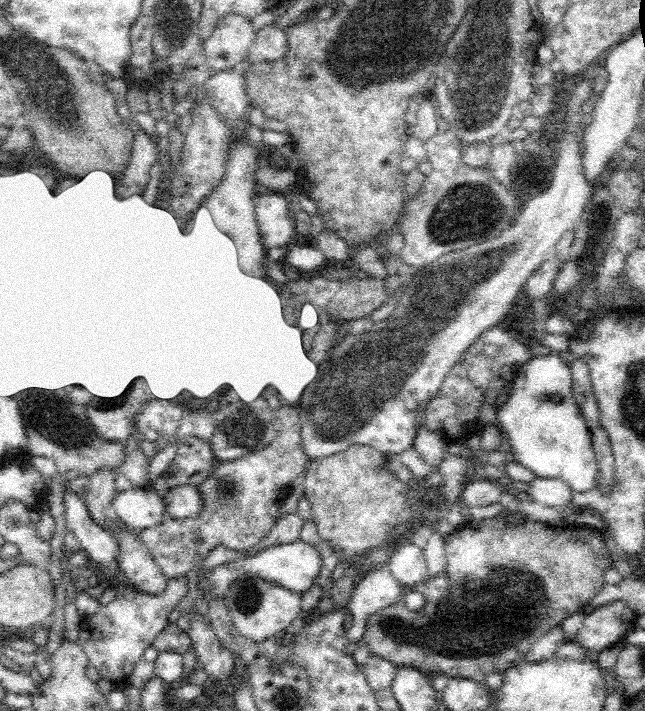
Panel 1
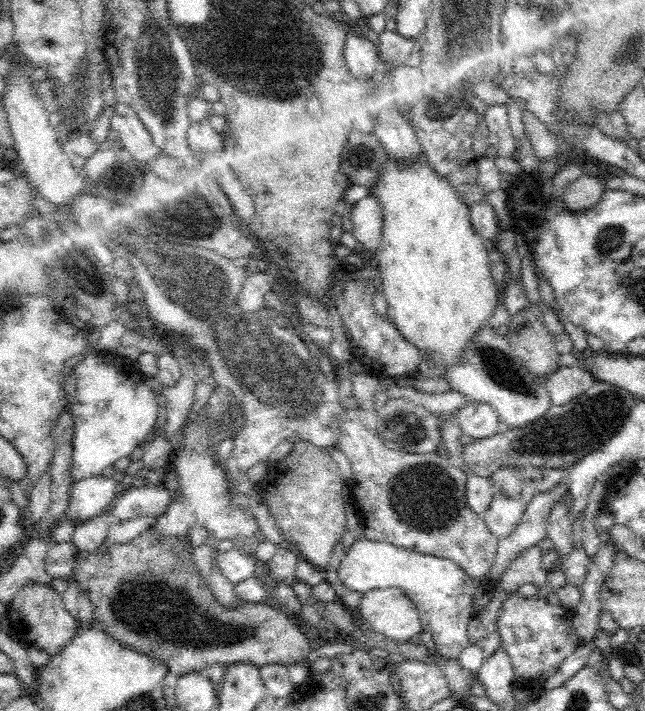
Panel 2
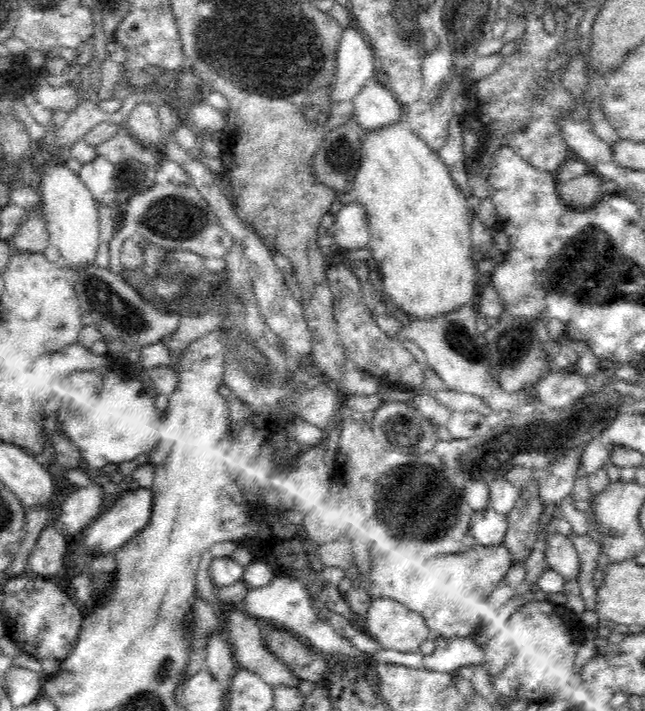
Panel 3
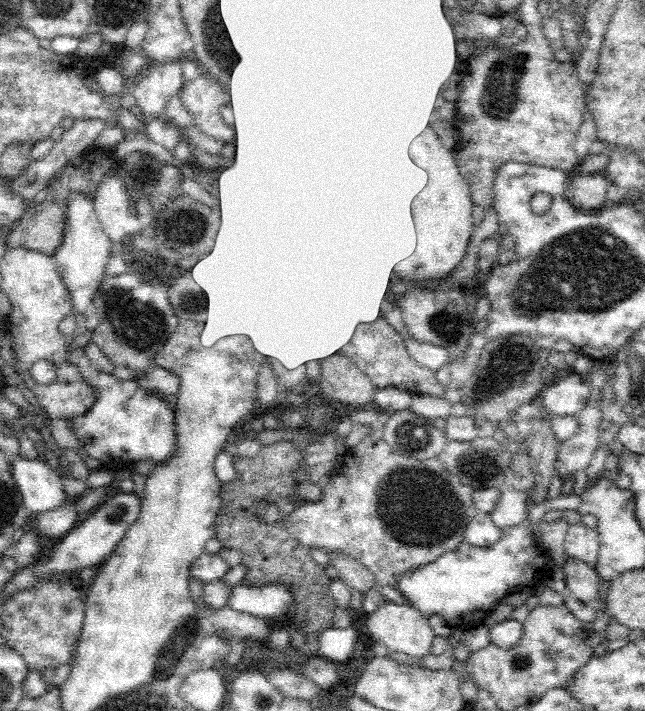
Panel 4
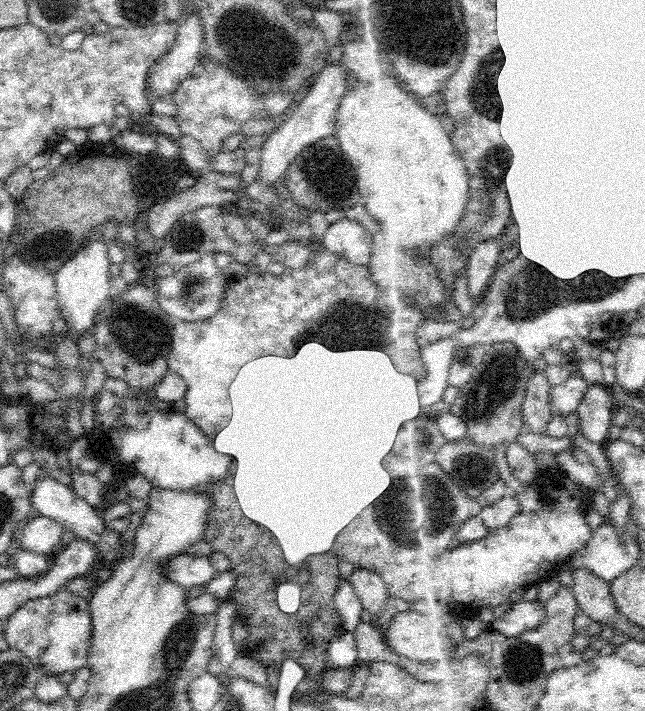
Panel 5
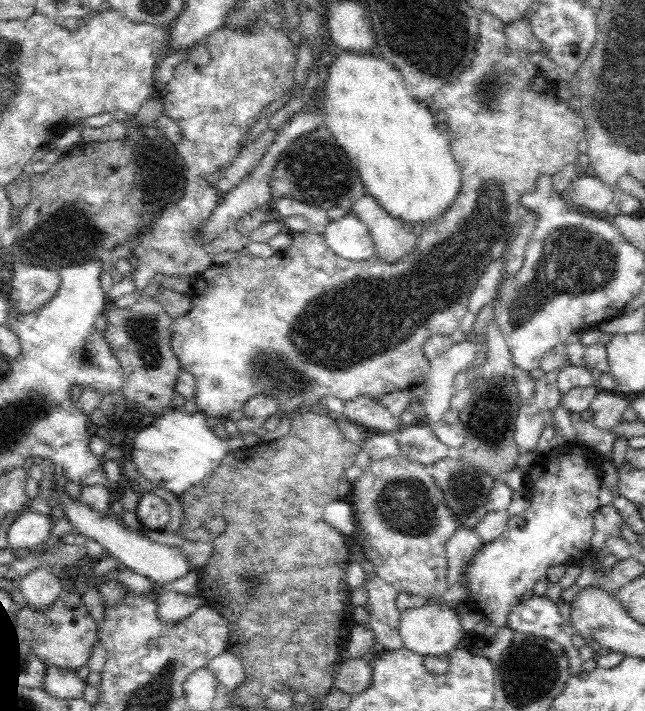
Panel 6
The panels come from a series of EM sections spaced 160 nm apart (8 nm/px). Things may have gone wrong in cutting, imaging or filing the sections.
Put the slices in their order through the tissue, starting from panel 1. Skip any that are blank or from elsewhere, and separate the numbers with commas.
1, 2, 3, 4, 5, 6

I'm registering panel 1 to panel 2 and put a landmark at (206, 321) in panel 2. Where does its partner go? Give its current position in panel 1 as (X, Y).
(442, 323)

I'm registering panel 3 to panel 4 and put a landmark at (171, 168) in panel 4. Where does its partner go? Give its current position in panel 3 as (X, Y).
(167, 166)

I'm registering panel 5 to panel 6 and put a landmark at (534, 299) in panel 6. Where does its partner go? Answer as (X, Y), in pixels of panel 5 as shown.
(533, 294)

